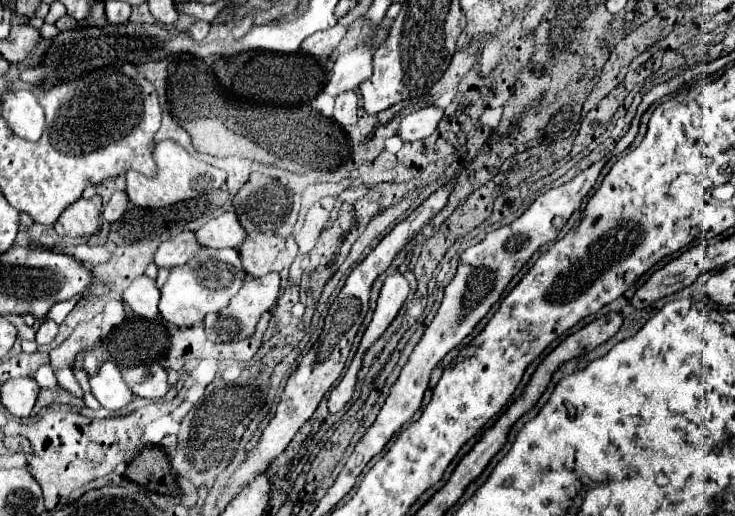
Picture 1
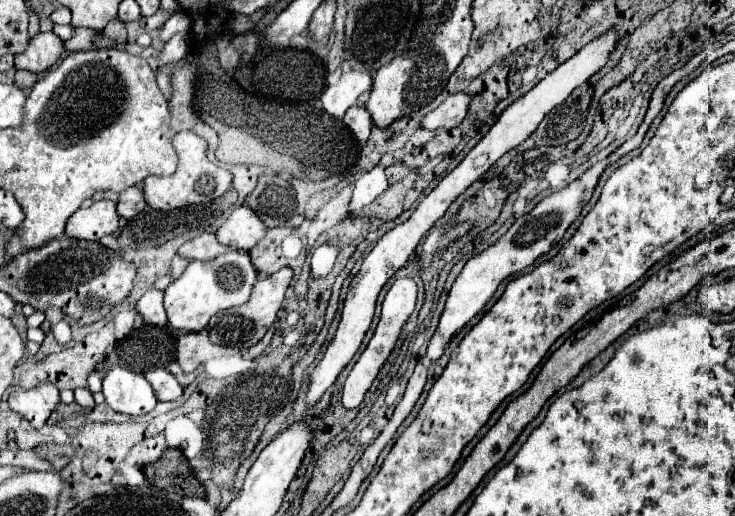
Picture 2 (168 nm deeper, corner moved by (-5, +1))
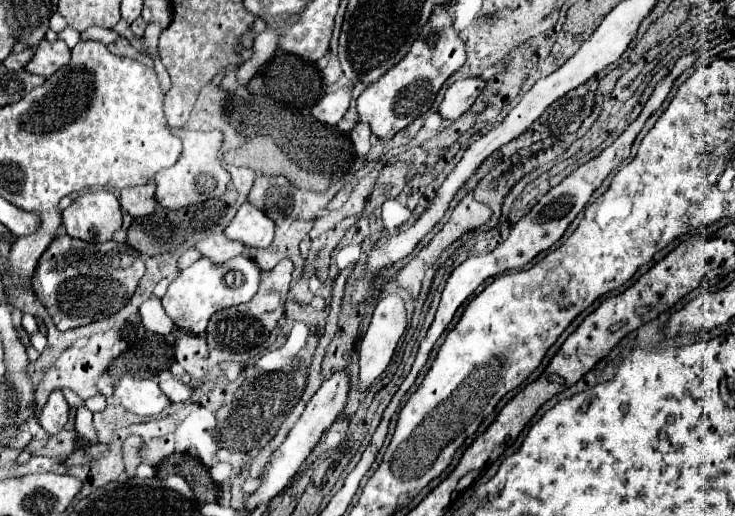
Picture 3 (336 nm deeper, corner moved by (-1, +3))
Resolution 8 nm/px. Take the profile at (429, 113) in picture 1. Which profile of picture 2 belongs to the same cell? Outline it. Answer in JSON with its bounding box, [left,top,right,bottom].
[421,94,469,130]

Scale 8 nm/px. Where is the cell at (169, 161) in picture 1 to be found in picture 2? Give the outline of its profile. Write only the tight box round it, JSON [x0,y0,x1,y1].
[143,132,231,210]

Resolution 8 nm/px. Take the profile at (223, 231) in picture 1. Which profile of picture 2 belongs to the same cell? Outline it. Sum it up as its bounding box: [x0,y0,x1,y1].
[215,208,267,250]

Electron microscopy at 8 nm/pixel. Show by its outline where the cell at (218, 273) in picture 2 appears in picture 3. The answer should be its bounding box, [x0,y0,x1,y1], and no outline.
[163,256,261,336]

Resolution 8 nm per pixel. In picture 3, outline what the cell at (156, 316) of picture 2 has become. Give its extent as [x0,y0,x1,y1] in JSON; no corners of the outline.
[139,298,173,336]

